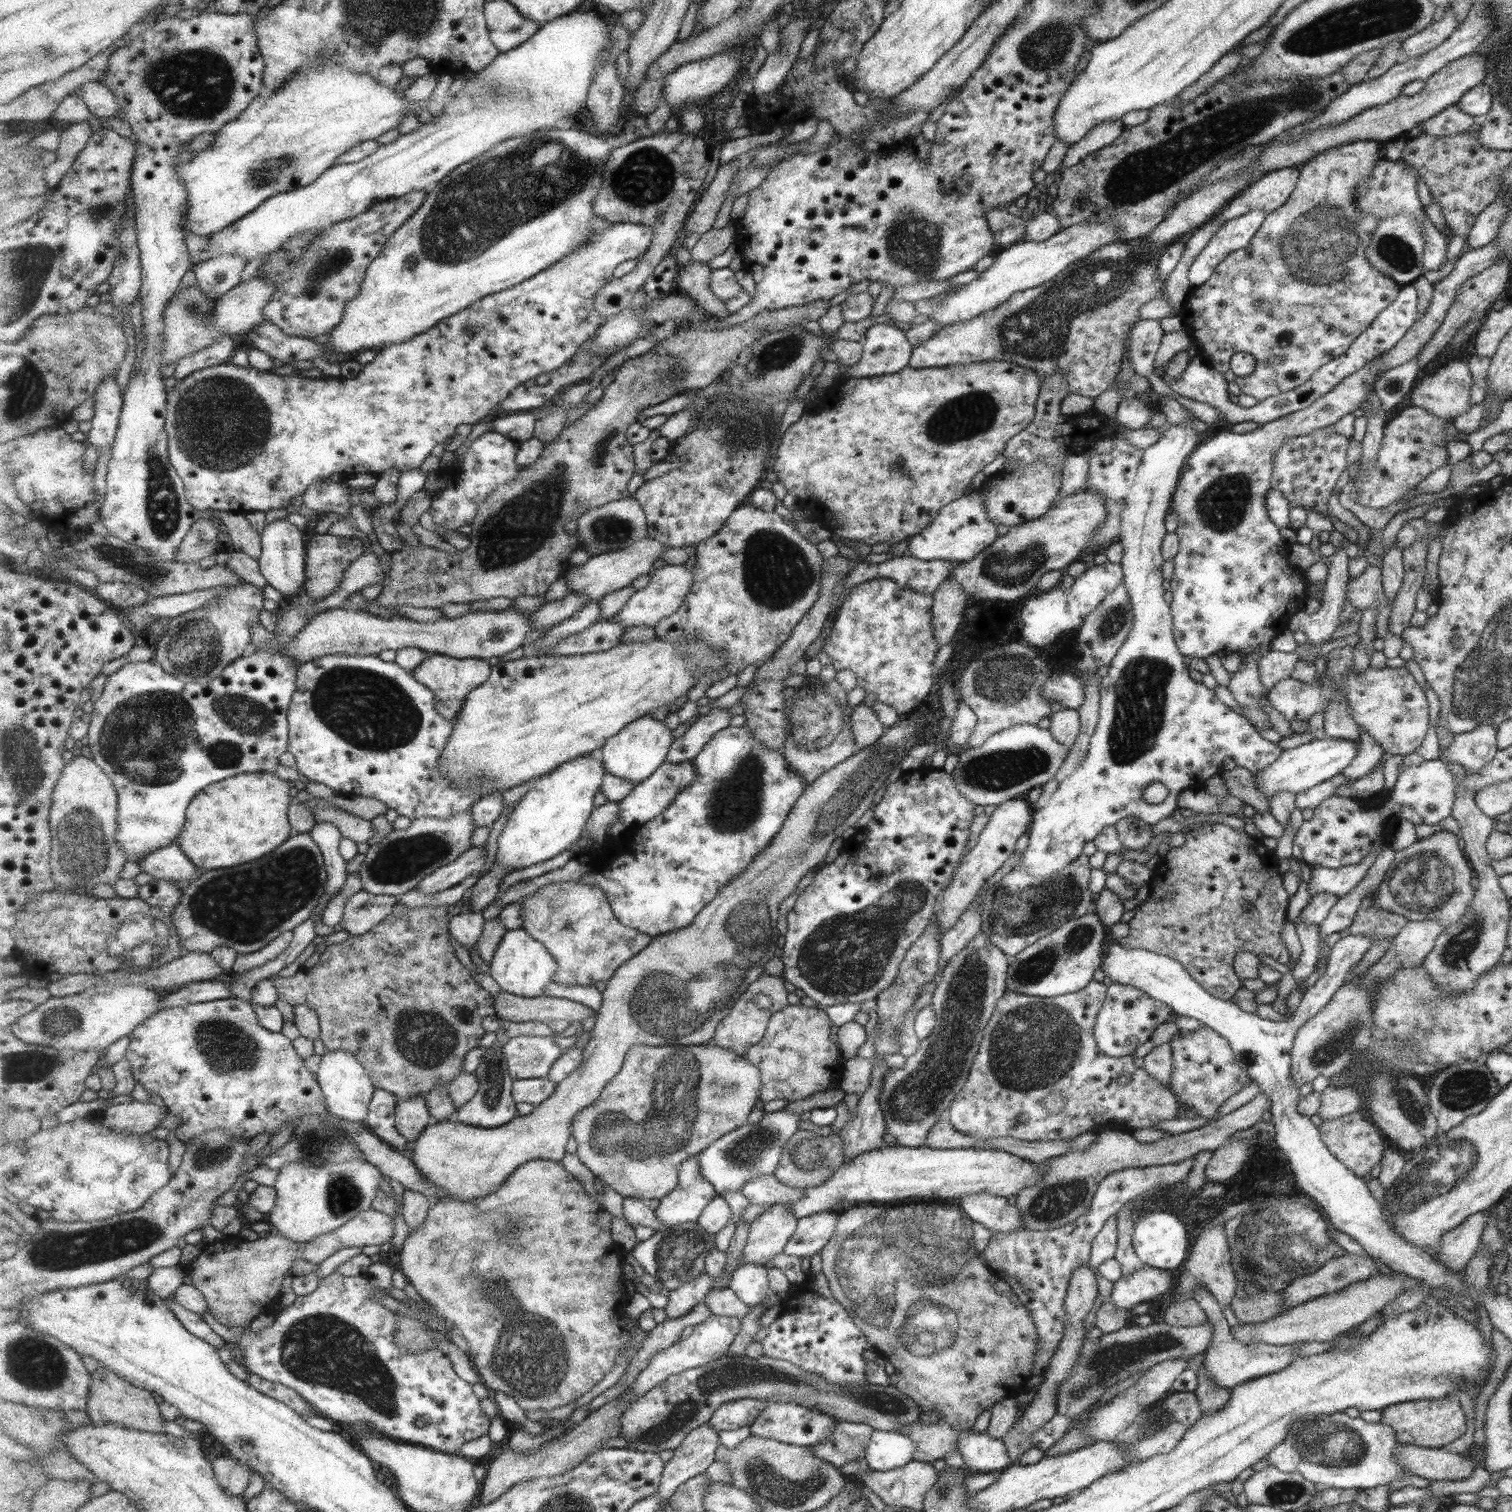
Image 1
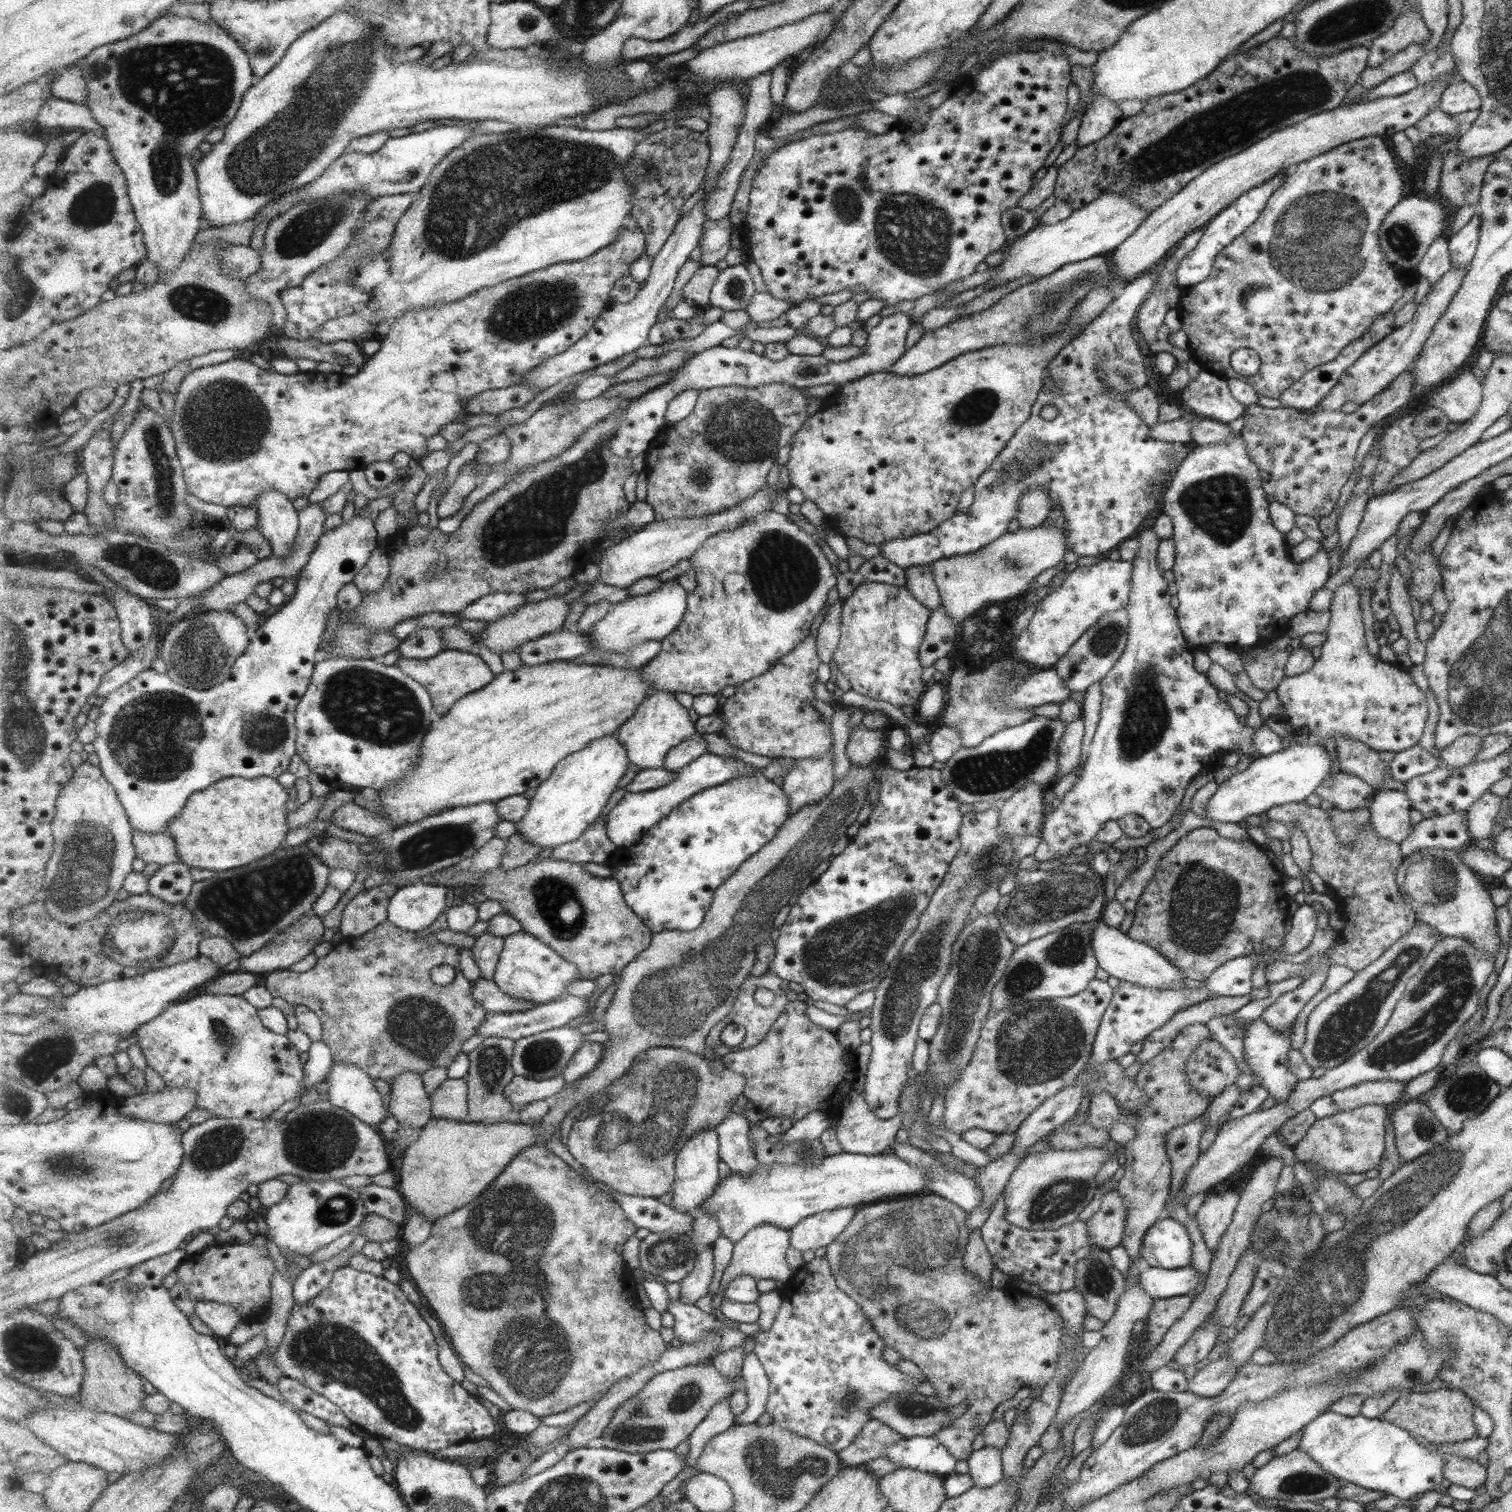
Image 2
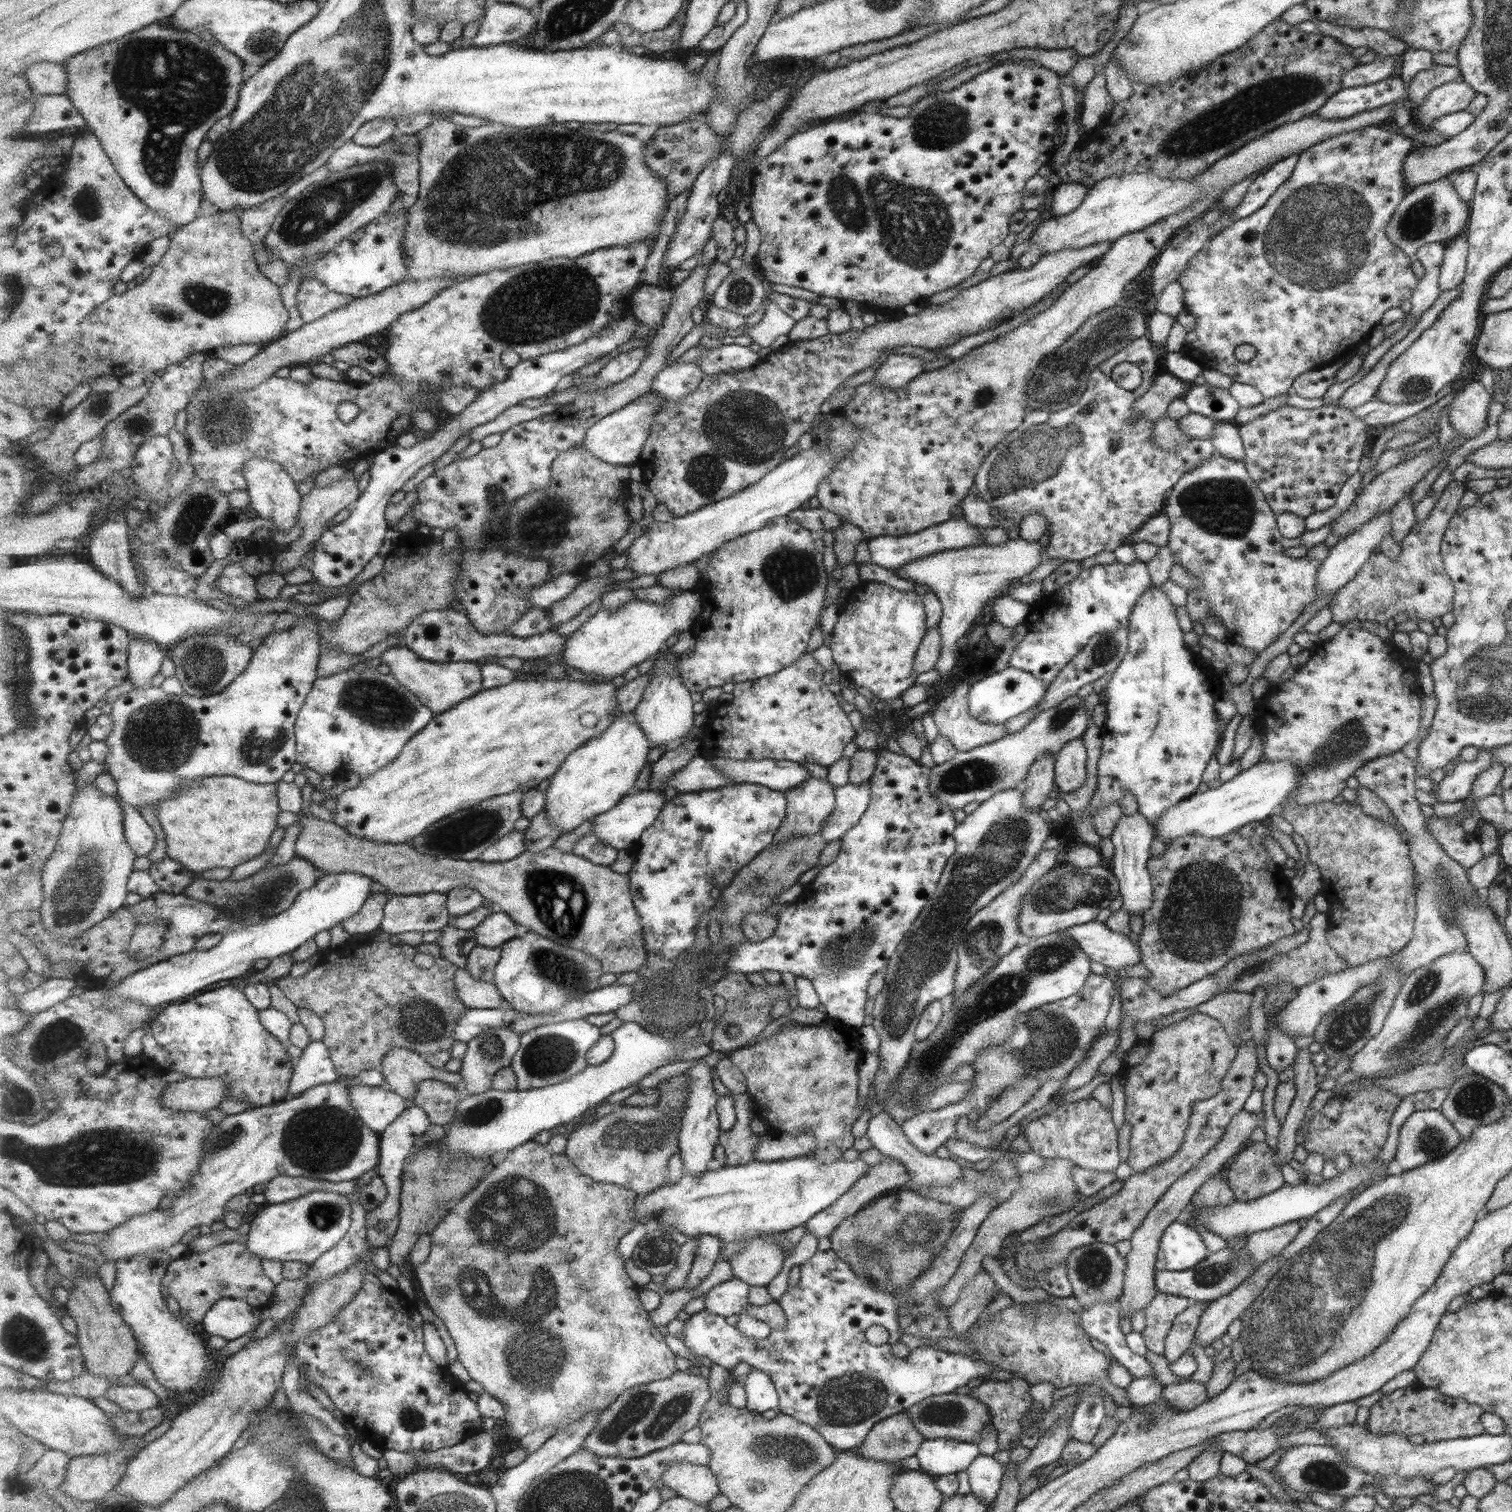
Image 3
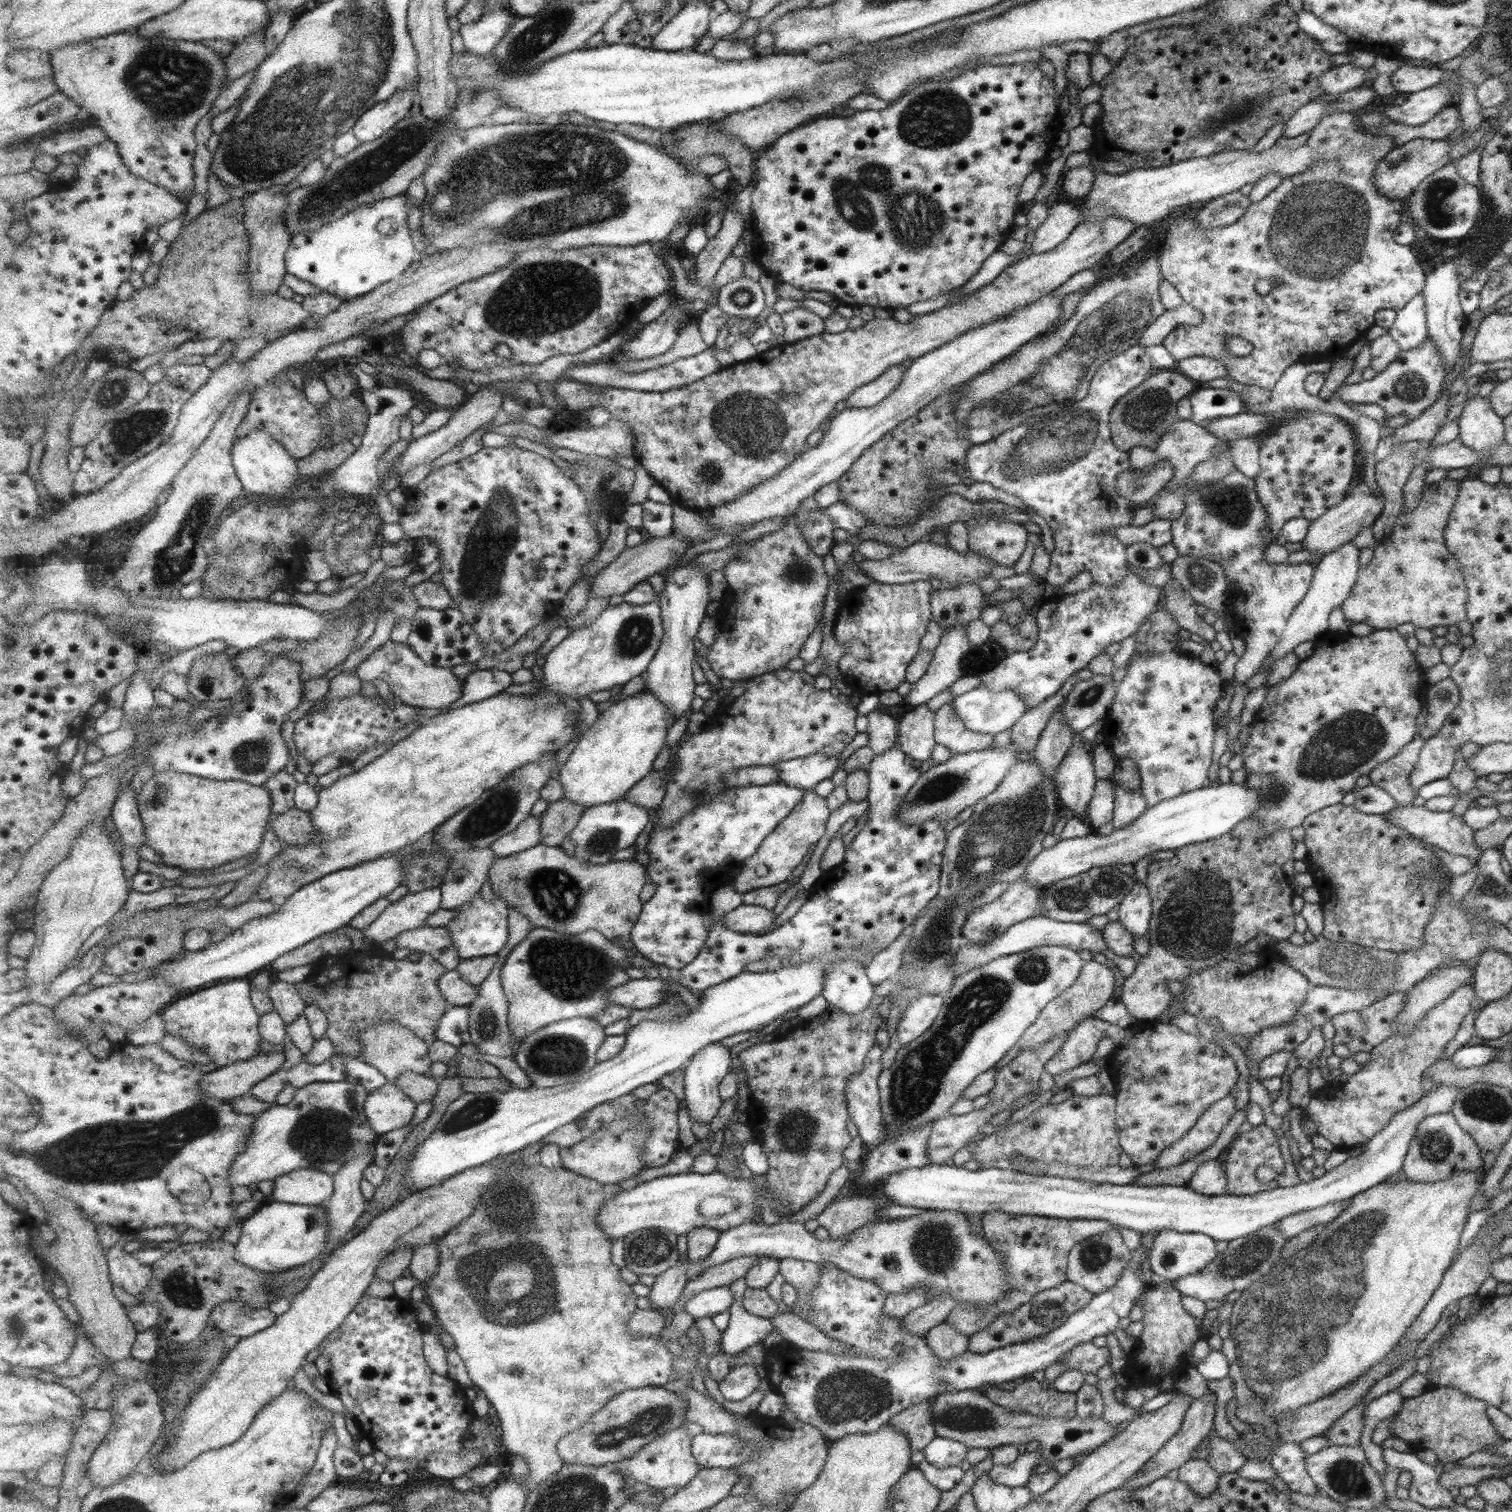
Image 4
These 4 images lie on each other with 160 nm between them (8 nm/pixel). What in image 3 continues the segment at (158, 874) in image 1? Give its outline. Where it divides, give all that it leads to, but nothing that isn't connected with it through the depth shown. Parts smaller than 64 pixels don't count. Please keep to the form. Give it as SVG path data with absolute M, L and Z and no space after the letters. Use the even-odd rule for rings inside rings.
M123 803L125 834L137 856L147 856L157 846L157 834L147 824L137 808Z

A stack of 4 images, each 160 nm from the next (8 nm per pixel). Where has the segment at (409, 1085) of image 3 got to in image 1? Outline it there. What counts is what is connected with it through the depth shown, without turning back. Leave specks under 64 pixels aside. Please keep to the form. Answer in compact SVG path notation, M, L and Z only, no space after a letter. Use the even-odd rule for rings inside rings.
M419 1095L409 1101L398 1103L395 1114L399 1133L411 1143L412 1147L429 1126L431 1114L429 1114L427 1102L423 1095Z

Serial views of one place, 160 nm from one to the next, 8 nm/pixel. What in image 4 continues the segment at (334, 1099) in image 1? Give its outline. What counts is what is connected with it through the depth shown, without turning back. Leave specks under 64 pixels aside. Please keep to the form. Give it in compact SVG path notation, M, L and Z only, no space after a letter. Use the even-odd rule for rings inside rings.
M387 1082L369 1094L365 1113L375 1133L381 1136L412 1124L417 1106L399 1086Z

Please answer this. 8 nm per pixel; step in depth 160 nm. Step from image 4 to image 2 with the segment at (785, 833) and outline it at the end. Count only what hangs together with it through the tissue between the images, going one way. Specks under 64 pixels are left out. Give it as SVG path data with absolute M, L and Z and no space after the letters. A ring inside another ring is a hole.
M829 747L820 757L817 757L817 758L799 758L799 759L795 758L793 759L794 766L792 766L791 769L787 771L787 774L785 775L784 782L783 782L783 788L785 789L785 792L789 795L789 798L792 800L792 812L790 813L790 816L793 813L796 813L797 810L799 810L799 807L804 807L805 805L810 805L811 803L817 802L822 796L825 796L828 793L830 786L834 782L834 776L832 773L833 755L834 755L833 749Z

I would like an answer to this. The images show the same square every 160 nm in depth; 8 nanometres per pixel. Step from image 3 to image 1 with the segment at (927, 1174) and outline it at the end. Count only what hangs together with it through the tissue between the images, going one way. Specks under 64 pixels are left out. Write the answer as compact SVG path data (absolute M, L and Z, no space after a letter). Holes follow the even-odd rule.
M979 1193L963 1197L957 1204L969 1219L982 1224L993 1233L1005 1234L1016 1228L1022 1228L1019 1210L1012 1202L1005 1202L1005 1198Z

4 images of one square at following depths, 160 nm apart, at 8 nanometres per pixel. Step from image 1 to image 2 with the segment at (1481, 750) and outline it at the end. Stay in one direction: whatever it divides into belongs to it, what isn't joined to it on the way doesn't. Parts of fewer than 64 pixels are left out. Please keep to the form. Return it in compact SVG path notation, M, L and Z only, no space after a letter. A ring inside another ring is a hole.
M1479 736L1457 737L1450 745L1439 751L1440 765L1448 768L1459 768L1472 764L1480 749L1482 738Z

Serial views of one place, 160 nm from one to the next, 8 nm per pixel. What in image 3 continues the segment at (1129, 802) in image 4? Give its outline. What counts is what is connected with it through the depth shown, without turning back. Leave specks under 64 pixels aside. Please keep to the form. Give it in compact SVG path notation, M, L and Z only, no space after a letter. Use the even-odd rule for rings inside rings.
M1134 812L1129 816L1122 816L1112 836L1108 839L1112 842L1112 860L1110 870L1113 871L1119 883L1118 894L1122 899L1122 906L1129 914L1142 912L1151 904L1152 901L1152 878L1147 870L1147 861L1150 857L1149 844L1154 838L1154 828L1139 814Z

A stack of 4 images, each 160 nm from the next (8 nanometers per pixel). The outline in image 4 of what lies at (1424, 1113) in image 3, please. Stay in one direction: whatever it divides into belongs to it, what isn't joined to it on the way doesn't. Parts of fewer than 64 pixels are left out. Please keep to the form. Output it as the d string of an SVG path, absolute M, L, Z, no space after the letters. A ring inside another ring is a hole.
M1450 1112L1431 1114L1416 1126L1413 1140L1408 1146L1402 1166L1405 1178L1413 1182L1437 1182L1453 1174L1456 1170L1475 1171L1483 1178L1482 1152L1468 1132L1461 1130Z

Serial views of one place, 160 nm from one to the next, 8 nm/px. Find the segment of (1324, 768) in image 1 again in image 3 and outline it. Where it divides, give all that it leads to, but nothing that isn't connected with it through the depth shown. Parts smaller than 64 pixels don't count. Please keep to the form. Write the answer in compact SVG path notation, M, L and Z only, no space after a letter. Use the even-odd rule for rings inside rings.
M1287 759L1275 762L1256 760L1250 769L1239 771L1231 780L1203 793L1192 794L1162 812L1153 826L1154 836L1167 844L1185 835L1200 834L1217 838L1232 833L1251 822L1263 821L1276 812L1282 801L1300 786L1300 780L1302 776Z

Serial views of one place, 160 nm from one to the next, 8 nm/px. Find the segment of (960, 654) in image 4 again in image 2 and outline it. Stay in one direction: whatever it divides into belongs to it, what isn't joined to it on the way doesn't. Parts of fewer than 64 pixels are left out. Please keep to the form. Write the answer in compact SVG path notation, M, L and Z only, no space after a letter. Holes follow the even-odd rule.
M1060 519L1052 525L1041 523L1030 529L1019 527L1014 532L1003 533L989 545L976 550L975 553L943 558L931 563L929 567L933 573L933 582L939 594L941 608L947 612L947 616L953 622L957 622L957 626L960 627L961 622L971 617L985 602L1000 602L1029 593L1037 574L1057 566L1061 562L1061 558L1064 558L1068 540L1066 539L1066 528L1062 525L1063 521L1065 520Z

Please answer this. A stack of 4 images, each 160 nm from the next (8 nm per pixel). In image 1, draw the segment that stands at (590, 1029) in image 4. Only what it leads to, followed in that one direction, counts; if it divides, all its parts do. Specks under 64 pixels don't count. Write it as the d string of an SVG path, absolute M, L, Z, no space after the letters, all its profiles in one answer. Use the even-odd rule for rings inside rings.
M539 1032L533 1035L518 1036L504 1046L505 1057L509 1063L509 1073L514 1080L546 1078L553 1064L561 1058L561 1048L551 1036L542 1036Z

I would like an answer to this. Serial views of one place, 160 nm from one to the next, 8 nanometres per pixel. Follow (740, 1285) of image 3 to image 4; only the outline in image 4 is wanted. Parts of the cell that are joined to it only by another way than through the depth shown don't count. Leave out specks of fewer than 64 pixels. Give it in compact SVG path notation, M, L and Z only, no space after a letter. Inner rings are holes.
M729 1285L704 1290L691 1298L684 1310L693 1318L713 1318L722 1312L729 1312L735 1304L735 1294Z

